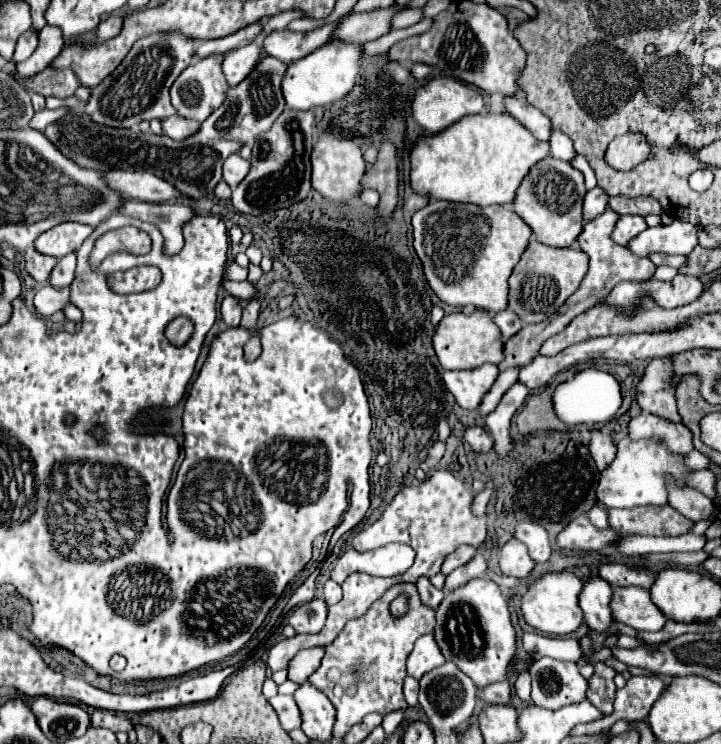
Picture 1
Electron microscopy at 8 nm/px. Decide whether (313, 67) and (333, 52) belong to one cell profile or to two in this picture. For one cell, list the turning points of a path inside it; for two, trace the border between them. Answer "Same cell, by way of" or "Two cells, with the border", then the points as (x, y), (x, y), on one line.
Same cell, by way of (324, 60)

